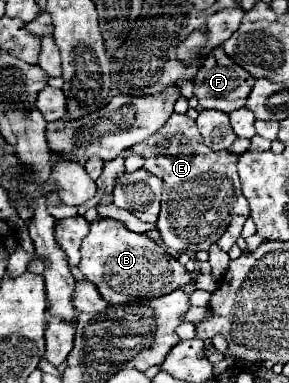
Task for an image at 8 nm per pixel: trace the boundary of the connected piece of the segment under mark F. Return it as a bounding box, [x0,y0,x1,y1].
[193,47,255,113]

